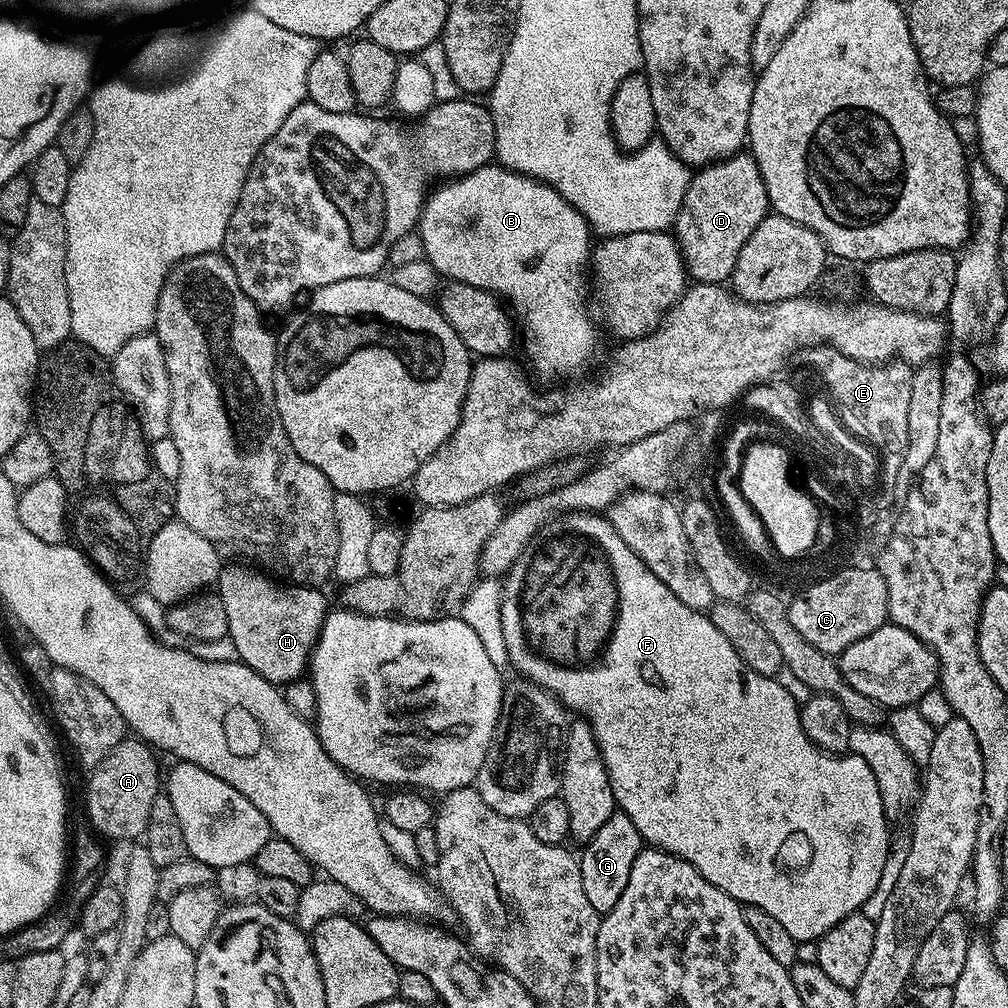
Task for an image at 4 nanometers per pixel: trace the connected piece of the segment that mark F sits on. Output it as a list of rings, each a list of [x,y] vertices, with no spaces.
[[[569,512],[563,518],[557,519],[555,523],[551,525],[551,528],[552,540],[544,540],[541,544],[539,544],[539,542],[529,544],[528,547],[524,549],[524,553],[512,563],[511,568],[508,569],[502,580],[500,621],[502,622],[502,630],[506,638],[508,662],[513,669],[516,667],[517,670],[520,671],[519,675],[523,677],[523,679],[530,680],[533,684],[545,688],[547,692],[554,693],[554,695],[559,698],[561,704],[564,705],[565,709],[571,710],[573,713],[576,711],[575,715],[577,717],[587,720],[588,723],[592,725],[592,733],[596,735],[600,753],[606,762],[606,774],[610,778],[610,786],[612,787],[612,793],[616,799],[617,809],[624,812],[626,818],[630,818],[630,822],[634,822],[634,830],[638,830],[641,841],[643,841],[645,845],[660,848],[663,852],[668,852],[672,856],[677,856],[686,862],[690,862],[690,866],[694,866],[698,870],[698,874],[702,874],[702,878],[706,878],[706,882],[710,882],[714,886],[718,886],[718,890],[730,894],[730,898],[734,898],[741,906],[758,906],[762,910],[766,910],[766,914],[771,914],[772,917],[778,918],[778,922],[782,922],[782,926],[786,926],[786,930],[790,933],[790,938],[794,938],[798,942],[815,942],[819,940],[821,936],[826,935],[834,926],[838,926],[838,922],[842,922],[842,918],[846,918],[852,912],[861,911],[866,902],[866,898],[870,898],[870,894],[874,894],[874,886],[878,886],[878,878],[882,878],[882,866],[886,866],[886,858],[888,857],[890,847],[890,835],[888,836],[890,821],[884,813],[882,794],[879,793],[878,783],[875,782],[874,774],[871,773],[870,766],[856,755],[836,755],[831,752],[823,752],[813,740],[808,740],[806,738],[806,730],[802,730],[798,702],[785,688],[781,687],[779,679],[763,676],[754,670],[750,670],[750,666],[746,666],[742,662],[742,658],[738,658],[734,646],[730,646],[730,642],[726,642],[726,638],[722,638],[722,634],[718,634],[718,626],[714,626],[711,615],[686,606],[680,601],[676,595],[640,561],[638,554],[634,554],[634,552],[626,546],[626,542],[622,542],[622,538],[618,538],[618,530],[614,530],[614,526],[608,521],[607,515],[594,512]]]

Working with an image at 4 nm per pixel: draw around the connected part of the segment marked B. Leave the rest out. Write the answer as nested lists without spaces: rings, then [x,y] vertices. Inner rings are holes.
[[[490,163],[470,174],[457,176],[441,183],[425,199],[418,231],[424,243],[424,255],[435,266],[441,277],[458,284],[469,284],[475,288],[481,288],[511,305],[514,309],[515,319],[518,321],[519,331],[522,333],[522,344],[524,340],[524,352],[534,367],[541,368],[544,372],[556,372],[559,368],[580,368],[583,364],[591,362],[592,355],[596,352],[596,324],[592,321],[591,314],[588,313],[590,280],[586,275],[586,269],[589,267],[590,253],[594,247],[594,233],[582,218],[582,214],[578,214],[578,210],[574,210],[574,206],[570,206],[570,202],[566,202],[566,198],[562,198],[562,194],[558,194],[549,184],[535,180],[533,176],[523,176],[520,172],[511,172],[509,168],[501,168],[499,163]]]

